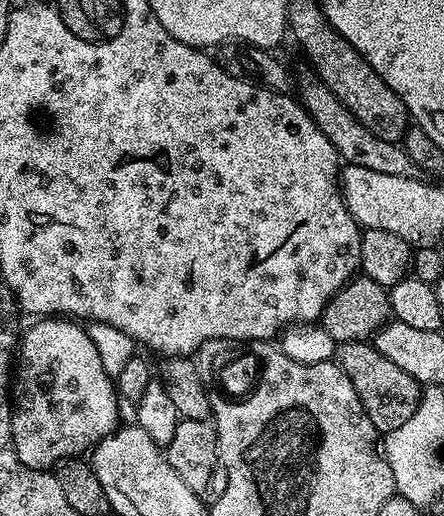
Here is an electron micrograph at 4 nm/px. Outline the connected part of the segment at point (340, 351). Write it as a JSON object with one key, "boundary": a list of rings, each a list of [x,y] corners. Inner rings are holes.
{"boundary":[[[371,341],[341,342],[335,347],[335,361],[350,376],[350,384],[354,384],[354,392],[358,392],[358,400],[362,400],[362,408],[366,416],[370,416],[370,424],[374,424],[377,435],[389,434],[394,428],[402,428],[420,403],[421,383],[410,376],[410,372],[402,372],[398,364],[393,364],[378,352]]]}

